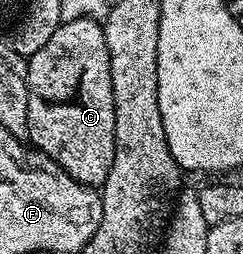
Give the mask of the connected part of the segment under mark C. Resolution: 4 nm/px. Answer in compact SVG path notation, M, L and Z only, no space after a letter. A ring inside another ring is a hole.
M91 19L62 21L58 29L51 31L51 39L47 39L43 47L39 47L35 55L31 55L27 60L29 62L27 67L27 127L29 128L27 137L32 148L47 154L51 160L59 163L59 167L63 167L63 171L67 171L67 175L71 175L71 179L75 179L81 185L94 187L104 185L107 175L111 175L111 163L115 163L115 99L111 91L111 59L107 51L104 24Z

